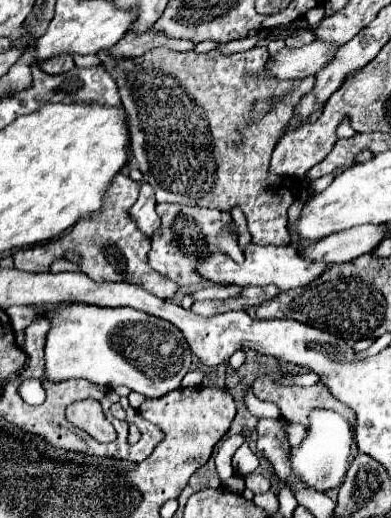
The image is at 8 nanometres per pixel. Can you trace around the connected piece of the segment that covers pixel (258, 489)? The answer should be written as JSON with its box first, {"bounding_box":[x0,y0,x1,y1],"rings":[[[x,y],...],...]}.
{"bounding_box":[245,473,271,493],"rings":[[[251,473],[251,475],[245,475],[245,483],[247,483],[247,489],[251,489],[253,493],[265,493],[271,483],[265,475],[257,475],[257,473]]]}

